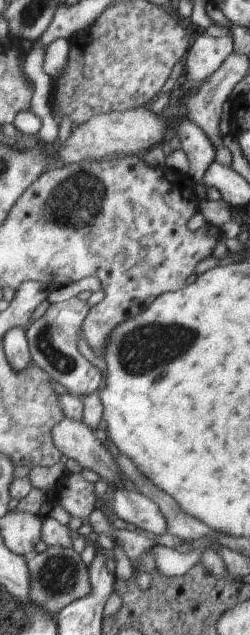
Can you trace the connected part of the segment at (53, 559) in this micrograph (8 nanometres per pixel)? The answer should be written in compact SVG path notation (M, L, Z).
M48 546L42 553L27 555L28 568L31 576L31 599L54 616L72 601L88 597L92 593L89 566L81 560L80 552L74 548Z

